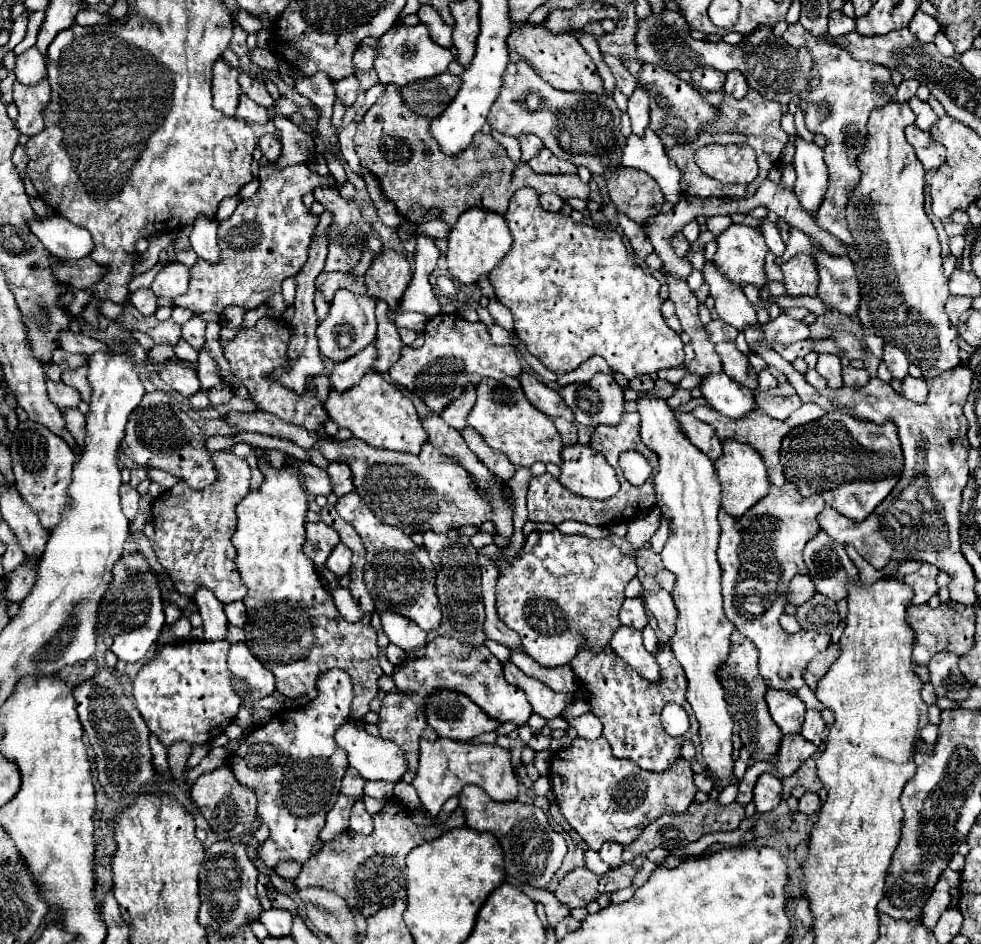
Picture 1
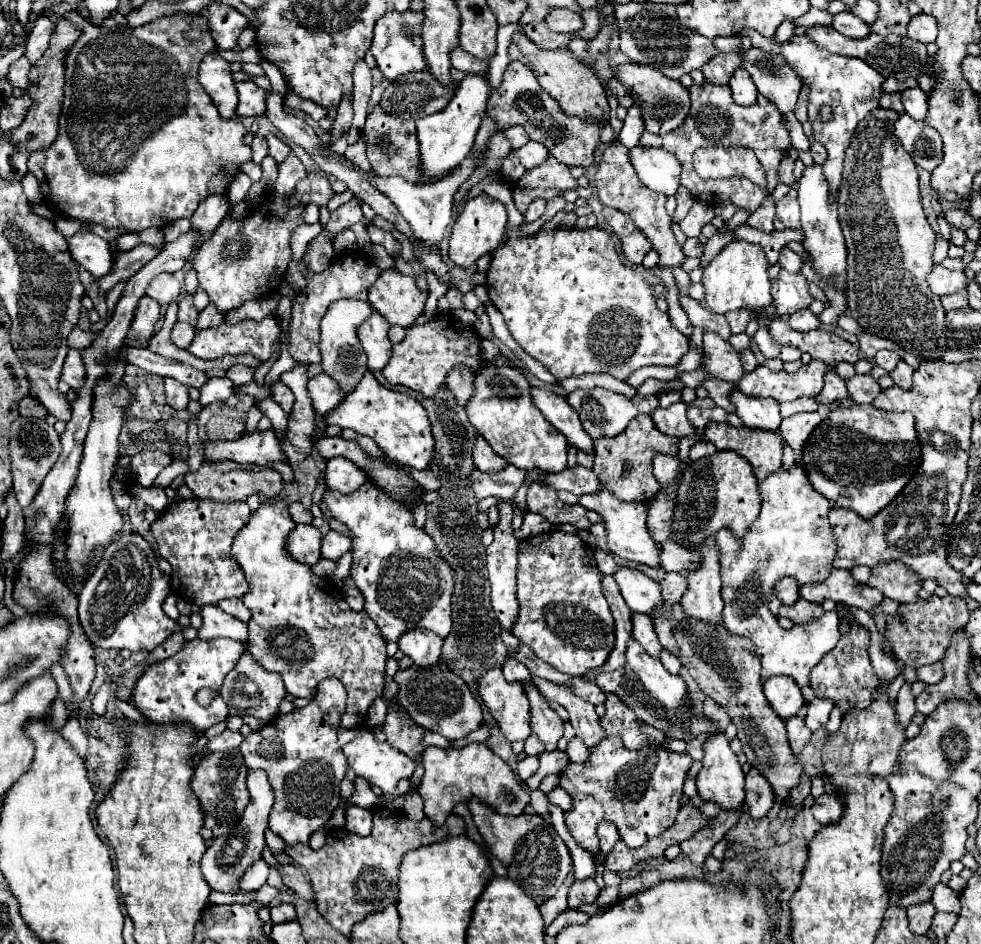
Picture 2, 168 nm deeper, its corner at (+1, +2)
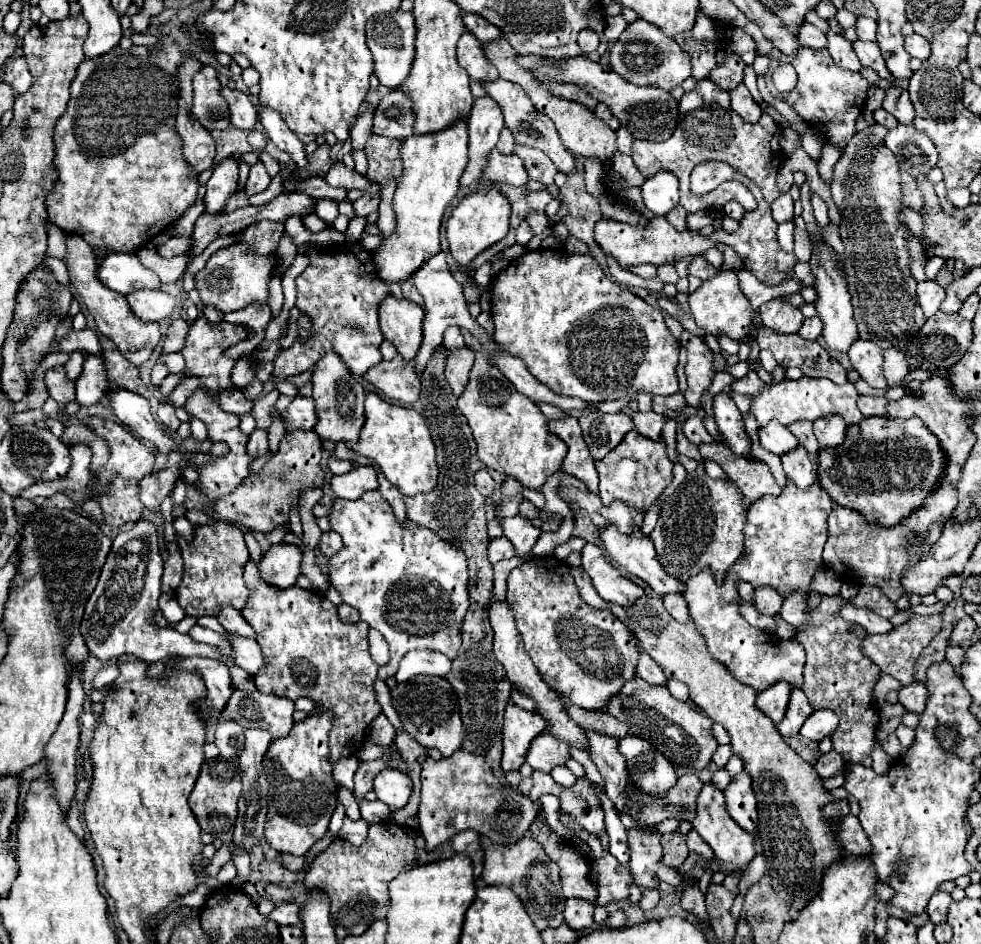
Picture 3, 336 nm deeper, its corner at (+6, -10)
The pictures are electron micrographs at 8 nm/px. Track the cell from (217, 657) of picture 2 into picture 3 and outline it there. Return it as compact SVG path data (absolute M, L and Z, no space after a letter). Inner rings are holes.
M193 656L193 658L179 658L177 668L181 670L199 670L205 686L207 686L207 696L199 700L199 712L207 720L213 712L219 714L229 696L233 694L233 684L227 666L213 658L203 658L203 656Z

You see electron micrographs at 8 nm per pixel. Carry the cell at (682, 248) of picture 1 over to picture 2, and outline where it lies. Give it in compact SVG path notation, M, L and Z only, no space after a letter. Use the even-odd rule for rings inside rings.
M688 238L688 240L682 244L682 252L684 252L686 256L700 258L700 256L702 256L702 250L704 250L704 246L700 244L698 238Z

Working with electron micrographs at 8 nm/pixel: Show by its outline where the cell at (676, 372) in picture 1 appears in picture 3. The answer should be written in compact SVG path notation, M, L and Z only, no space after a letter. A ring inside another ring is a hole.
M683 332L679 344L687 350L687 364L685 364L687 390L683 392L683 396L689 406L697 406L703 390L711 386L711 380L715 376L713 362L711 362L711 350L703 338L693 336L689 332Z

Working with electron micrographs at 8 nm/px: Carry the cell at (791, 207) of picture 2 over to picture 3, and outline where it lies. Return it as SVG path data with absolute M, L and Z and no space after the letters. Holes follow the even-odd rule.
M781 194L771 204L771 210L773 210L775 222L787 222L787 220L791 220L793 218L793 198L791 198L791 194Z

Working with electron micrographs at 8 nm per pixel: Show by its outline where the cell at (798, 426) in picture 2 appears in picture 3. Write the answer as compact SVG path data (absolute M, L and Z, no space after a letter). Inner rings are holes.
M795 448L795 452L787 452L781 456L783 462L783 470L787 474L789 480L795 482L797 488L807 490L815 484L817 480L817 472L815 472L815 464L811 462L809 454L805 452L805 448Z

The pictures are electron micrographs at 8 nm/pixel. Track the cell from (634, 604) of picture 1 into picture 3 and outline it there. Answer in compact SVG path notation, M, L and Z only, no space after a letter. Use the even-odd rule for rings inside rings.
M641 652L641 656L639 656L637 676L641 676L641 678L643 678L645 682L649 682L649 684L667 686L667 676L663 674L661 666L655 664L655 660L651 660L651 656L647 656L645 652Z

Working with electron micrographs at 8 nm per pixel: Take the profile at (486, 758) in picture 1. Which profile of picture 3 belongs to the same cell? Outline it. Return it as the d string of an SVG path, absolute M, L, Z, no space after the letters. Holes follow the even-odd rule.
M463 750L441 760L427 758L423 762L421 780L423 788L417 816L429 852L469 828L487 836L493 844L515 844L527 834L531 822L541 812L539 800L531 800L515 788L501 786L481 756Z

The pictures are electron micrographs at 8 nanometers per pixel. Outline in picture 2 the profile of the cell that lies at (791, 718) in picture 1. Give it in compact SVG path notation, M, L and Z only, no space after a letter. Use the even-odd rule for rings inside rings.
M776 676L764 682L764 694L772 706L772 710L782 718L788 720L798 714L804 706L804 698L800 694L800 686L792 684L788 676Z

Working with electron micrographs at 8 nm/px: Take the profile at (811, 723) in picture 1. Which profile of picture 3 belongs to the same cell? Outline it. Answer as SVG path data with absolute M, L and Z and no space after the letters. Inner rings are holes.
M815 710L803 724L801 728L801 736L813 740L813 742L821 742L825 736L831 736L837 730L839 718L835 716L835 712L831 710Z

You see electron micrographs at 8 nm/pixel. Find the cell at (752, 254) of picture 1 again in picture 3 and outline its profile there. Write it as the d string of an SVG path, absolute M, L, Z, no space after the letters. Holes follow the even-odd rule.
M719 270L717 276L713 276L711 280L705 280L701 288L689 294L689 306L691 306L691 314L697 326L705 330L705 334L711 334L711 336L727 336L731 340L741 342L747 336L751 320L753 320L753 310L747 296L739 288L737 272Z

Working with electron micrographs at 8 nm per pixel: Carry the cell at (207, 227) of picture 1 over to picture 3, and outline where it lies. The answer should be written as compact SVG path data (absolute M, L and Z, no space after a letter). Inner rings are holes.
M227 156L219 164L213 166L213 174L209 182L205 184L207 194L205 194L205 212L223 212L227 198L235 192L239 182L239 168L237 160Z

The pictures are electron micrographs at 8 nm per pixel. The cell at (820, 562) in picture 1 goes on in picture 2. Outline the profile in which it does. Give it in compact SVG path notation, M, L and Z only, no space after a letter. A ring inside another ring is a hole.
M832 570L826 580L804 584L800 588L800 596L816 602L824 602L824 600L844 602L848 606L862 608L866 612L872 612L872 608L882 600L880 590L860 586L850 570Z

